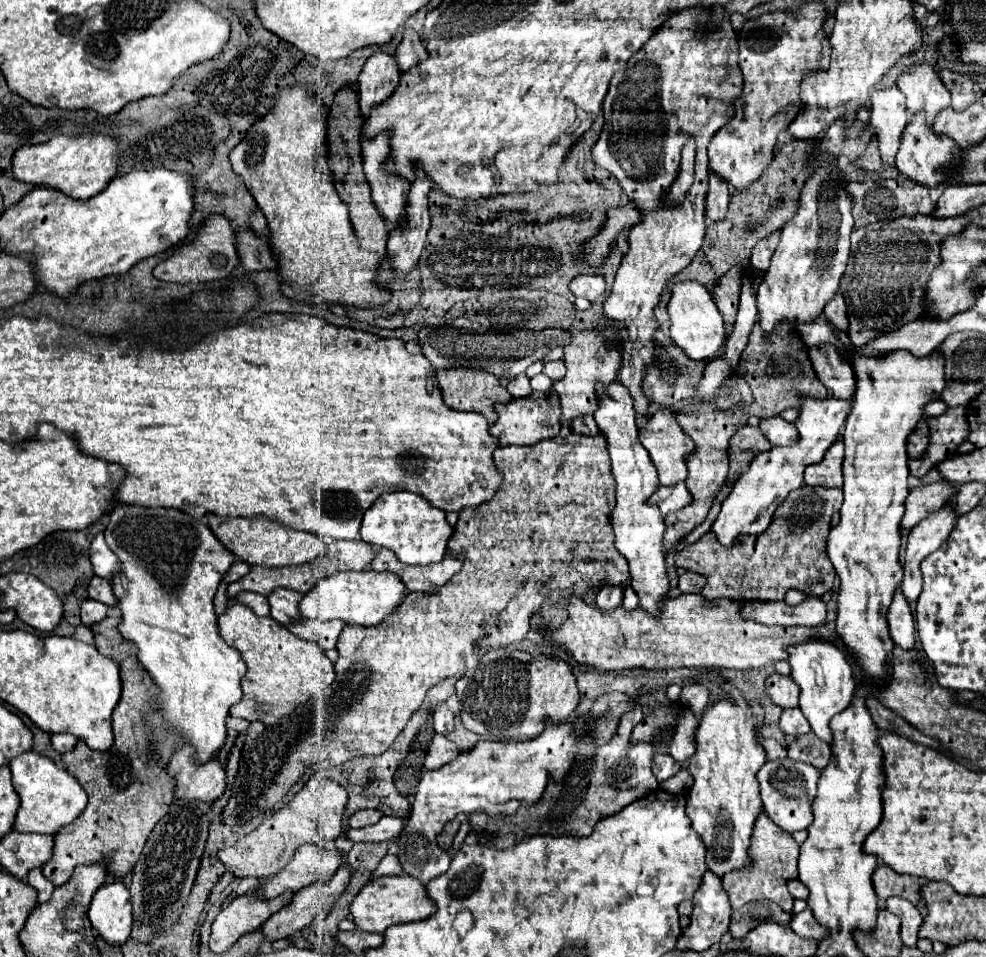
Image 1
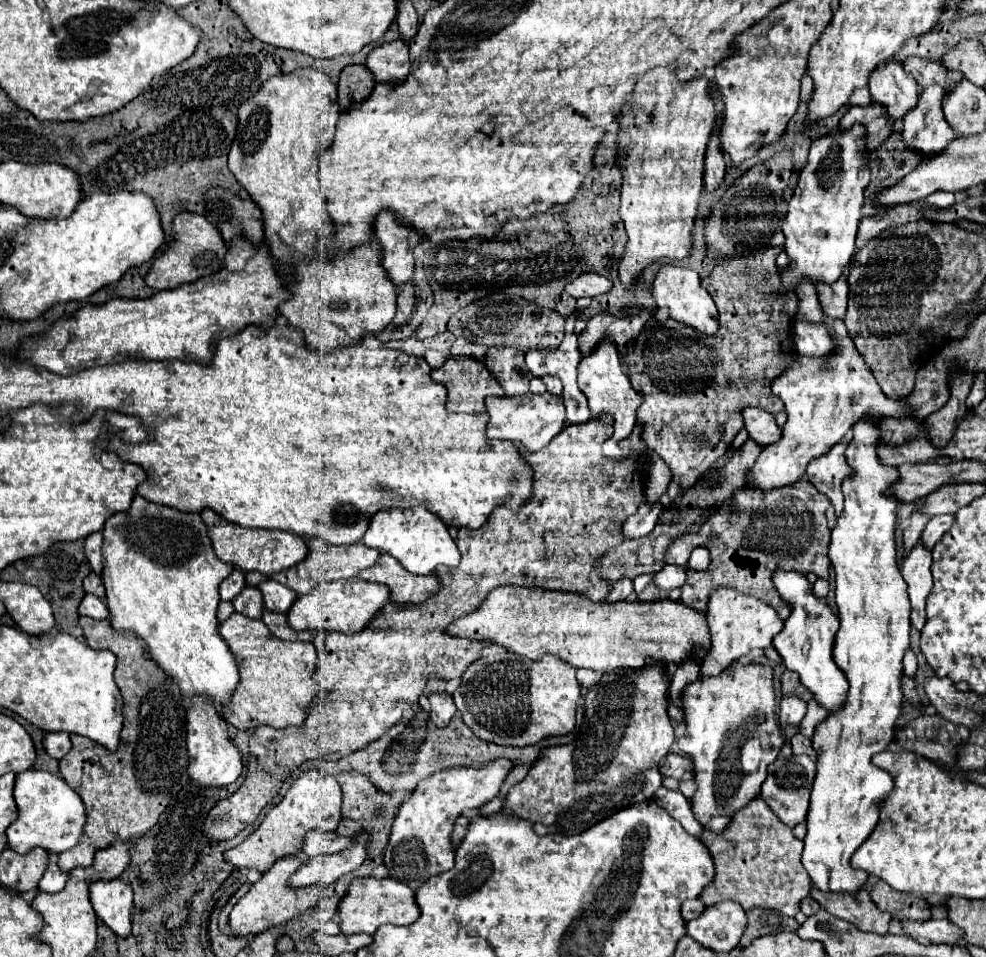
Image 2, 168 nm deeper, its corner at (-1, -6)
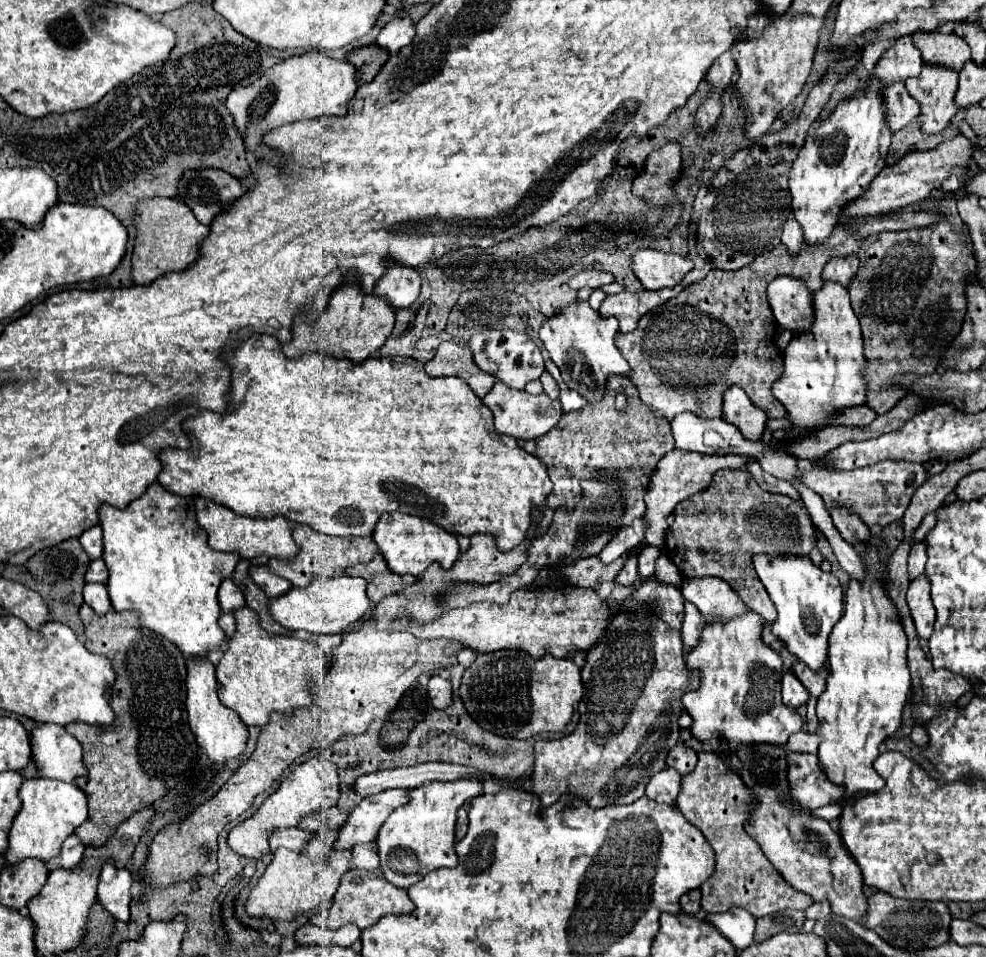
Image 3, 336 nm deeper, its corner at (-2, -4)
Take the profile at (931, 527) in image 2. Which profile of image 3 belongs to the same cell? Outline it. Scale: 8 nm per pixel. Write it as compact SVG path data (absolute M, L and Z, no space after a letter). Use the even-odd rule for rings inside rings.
M921 540L911 548L911 554L909 554L909 580L923 574L925 562L927 562L927 542Z

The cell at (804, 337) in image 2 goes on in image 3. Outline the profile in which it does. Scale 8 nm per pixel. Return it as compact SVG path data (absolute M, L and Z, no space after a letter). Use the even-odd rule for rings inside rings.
M791 276L775 278L769 288L769 302L775 320L781 328L791 332L805 332L813 324L813 298L801 280Z

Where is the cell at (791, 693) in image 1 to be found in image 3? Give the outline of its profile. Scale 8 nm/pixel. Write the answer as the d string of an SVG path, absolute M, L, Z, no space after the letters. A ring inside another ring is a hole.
M795 662L791 672L799 678L799 682L807 688L807 692L811 696L821 696L823 690L825 690L825 680L829 676L829 670L821 670L821 672L815 672L811 668L807 668L805 664L801 662Z

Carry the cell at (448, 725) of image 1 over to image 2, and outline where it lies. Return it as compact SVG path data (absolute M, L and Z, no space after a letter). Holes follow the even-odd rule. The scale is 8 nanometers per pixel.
M432 692L432 694L428 696L428 700L430 700L430 708L432 708L432 710L430 710L432 722L434 722L438 728L448 726L450 718L452 718L454 712L456 712L456 706L454 706L452 696L446 694L446 692Z

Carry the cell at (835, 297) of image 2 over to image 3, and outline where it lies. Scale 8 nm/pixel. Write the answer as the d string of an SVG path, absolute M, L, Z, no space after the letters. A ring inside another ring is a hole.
M855 254L845 258L833 258L823 268L823 282L837 282L843 288L849 288L857 270L859 270L859 258Z

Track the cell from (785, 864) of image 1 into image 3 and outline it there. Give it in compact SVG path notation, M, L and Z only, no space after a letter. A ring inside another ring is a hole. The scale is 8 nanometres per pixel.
M709 750L699 752L699 762L695 770L681 778L681 792L677 796L677 806L683 816L695 824L715 850L717 870L701 886L701 908L707 914L725 912L731 906L745 908L753 916L765 916L781 912L787 908L805 910L813 904L813 898L791 888L783 876L773 868L773 864L763 856L757 840L745 832L745 824L751 820L751 812L757 806L757 796L743 784L741 776L729 772L725 762Z

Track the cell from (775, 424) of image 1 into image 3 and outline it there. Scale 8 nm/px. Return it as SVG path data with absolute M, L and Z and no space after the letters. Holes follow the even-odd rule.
M729 388L725 392L723 420L735 424L747 440L761 440L767 430L767 414L755 406L741 388Z

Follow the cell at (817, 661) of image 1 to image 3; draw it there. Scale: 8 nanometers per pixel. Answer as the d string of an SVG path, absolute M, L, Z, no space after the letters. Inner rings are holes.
M753 556L759 580L767 588L779 616L773 622L773 634L785 648L811 670L827 666L827 636L843 614L843 590L833 574L825 574L807 556Z

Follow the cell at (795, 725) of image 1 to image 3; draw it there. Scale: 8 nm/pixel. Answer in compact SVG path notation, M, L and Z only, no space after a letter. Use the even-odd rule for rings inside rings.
M787 672L783 676L783 704L787 704L789 708L799 708L809 700L809 692L803 688L803 684L791 674Z

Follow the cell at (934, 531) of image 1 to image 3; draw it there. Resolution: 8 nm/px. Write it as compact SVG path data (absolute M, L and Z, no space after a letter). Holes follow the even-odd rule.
M925 574L917 576L907 590L907 604L911 610L911 618L917 628L917 636L927 640L933 632L935 622L935 608L931 604L931 582Z

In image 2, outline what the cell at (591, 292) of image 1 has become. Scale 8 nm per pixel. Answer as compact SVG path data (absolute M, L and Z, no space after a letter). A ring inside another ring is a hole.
M582 274L578 276L576 280L572 280L568 286L566 286L566 292L574 298L582 298L582 296L598 296L598 294L604 294L612 288L612 282L606 278L606 276L600 276L600 274Z

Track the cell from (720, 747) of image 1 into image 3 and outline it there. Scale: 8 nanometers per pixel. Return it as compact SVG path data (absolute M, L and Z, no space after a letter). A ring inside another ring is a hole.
M747 612L743 618L733 618L729 622L719 622L713 626L705 626L701 634L701 644L691 650L685 658L689 670L697 670L701 674L701 684L697 690L683 694L683 706L693 718L691 734L697 742L707 744L711 752L715 752L731 772L739 772L743 764L739 764L739 756L735 756L735 748L743 744L779 744L785 746L793 732L799 732L803 726L801 716L797 710L787 708L781 702L781 676L783 676L783 662L777 652L761 642L761 622L763 618L757 612Z

